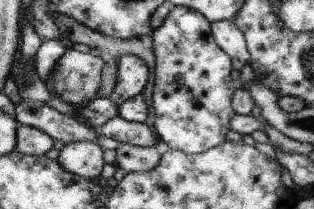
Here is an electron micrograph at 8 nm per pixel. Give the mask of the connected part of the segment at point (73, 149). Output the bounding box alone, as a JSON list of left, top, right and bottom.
[56,142,105,180]

